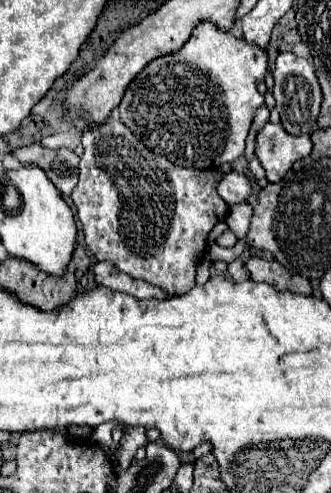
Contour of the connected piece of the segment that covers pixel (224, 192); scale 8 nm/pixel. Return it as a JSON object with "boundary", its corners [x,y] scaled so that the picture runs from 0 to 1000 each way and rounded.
{"boundary":[[[698,347],[674,359],[674,367],[662,371],[656,379],[662,396],[692,412],[692,416],[710,416],[710,412],[734,412],[752,404],[752,396],[764,391],[758,383],[758,363],[740,355],[740,351],[716,351],[716,347]]]}

